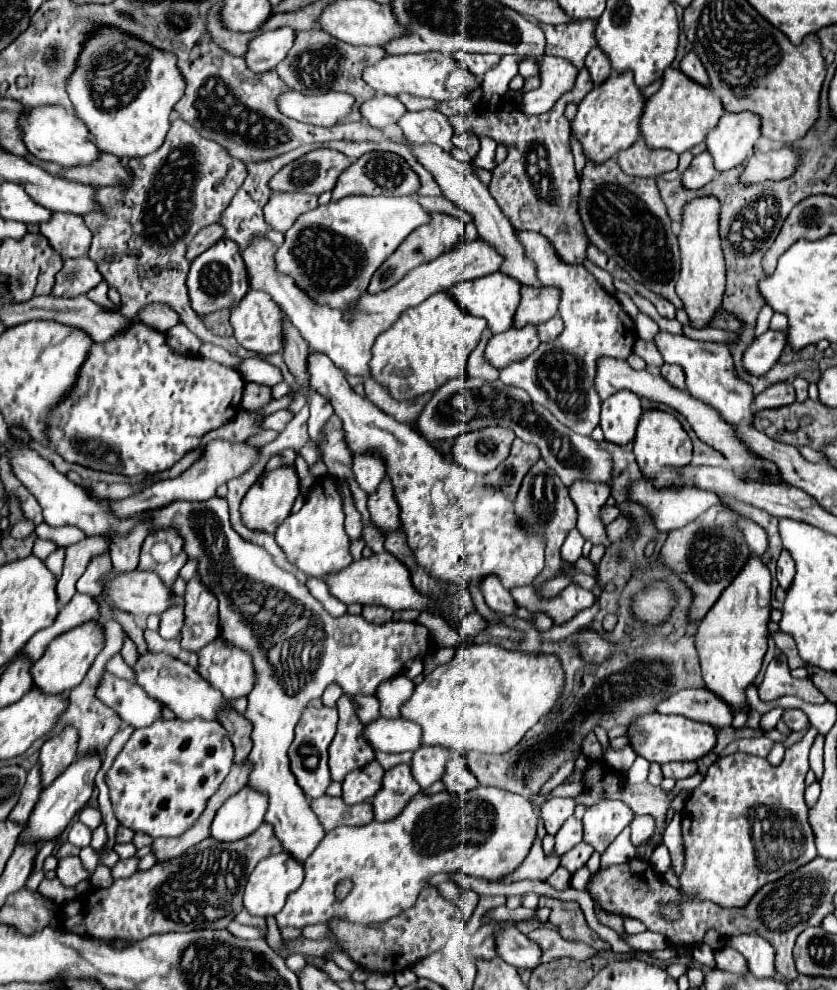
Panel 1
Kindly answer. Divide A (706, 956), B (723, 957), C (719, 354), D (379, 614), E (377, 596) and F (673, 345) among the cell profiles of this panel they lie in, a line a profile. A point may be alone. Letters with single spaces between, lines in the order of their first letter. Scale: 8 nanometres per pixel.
A
B
C F
D
E

